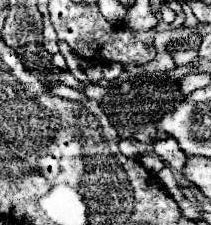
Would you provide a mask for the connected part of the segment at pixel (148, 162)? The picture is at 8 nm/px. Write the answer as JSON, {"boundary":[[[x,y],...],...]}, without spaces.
{"boundary":[[[157,155],[142,156],[140,163],[145,167],[145,169],[154,174],[165,167],[165,163]]]}

